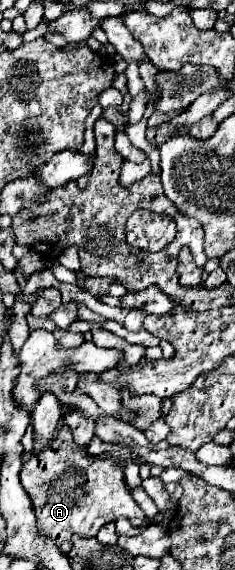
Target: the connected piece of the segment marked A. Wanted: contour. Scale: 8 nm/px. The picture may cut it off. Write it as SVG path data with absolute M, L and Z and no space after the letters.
M61 427L51 445L23 465L21 483L35 507L37 529L53 539L63 553L69 553L71 535L75 533L95 537L105 523L119 517L127 517L133 527L139 527L145 519L145 513L129 495L123 467L115 459L87 455L87 449L73 441L69 427Z

